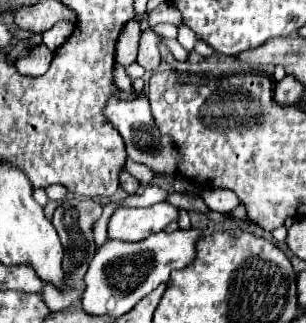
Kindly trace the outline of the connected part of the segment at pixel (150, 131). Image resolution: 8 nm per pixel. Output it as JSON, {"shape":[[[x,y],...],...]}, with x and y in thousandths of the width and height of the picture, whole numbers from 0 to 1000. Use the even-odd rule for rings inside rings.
{"shape":[[[480,297],[448,303],[435,316],[382,316],[369,303],[369,316],[356,316],[356,328],[343,328],[343,353],[350,353],[356,378],[402,421],[408,452],[415,452],[415,483],[428,495],[487,514],[513,545],[572,545],[572,539],[585,539],[592,477],[578,471],[578,452],[565,452],[565,427],[546,421],[546,415],[526,415],[520,396],[507,390]]]}

